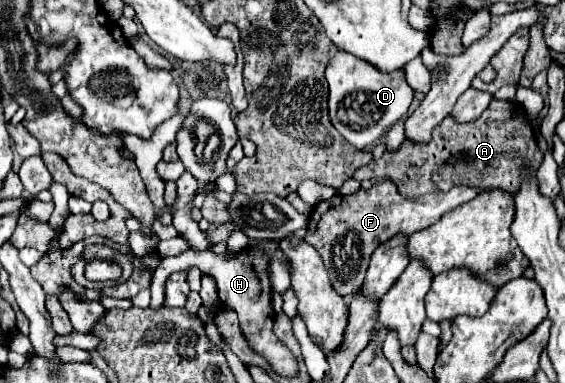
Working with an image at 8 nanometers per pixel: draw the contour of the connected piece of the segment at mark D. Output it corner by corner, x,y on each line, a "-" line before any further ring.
339,50
331,58
325,76
329,82
331,122
349,144
361,150
377,144
377,140
389,130
389,126
393,126
407,114
413,100
413,88
405,82
403,70
381,74
375,66
343,50

